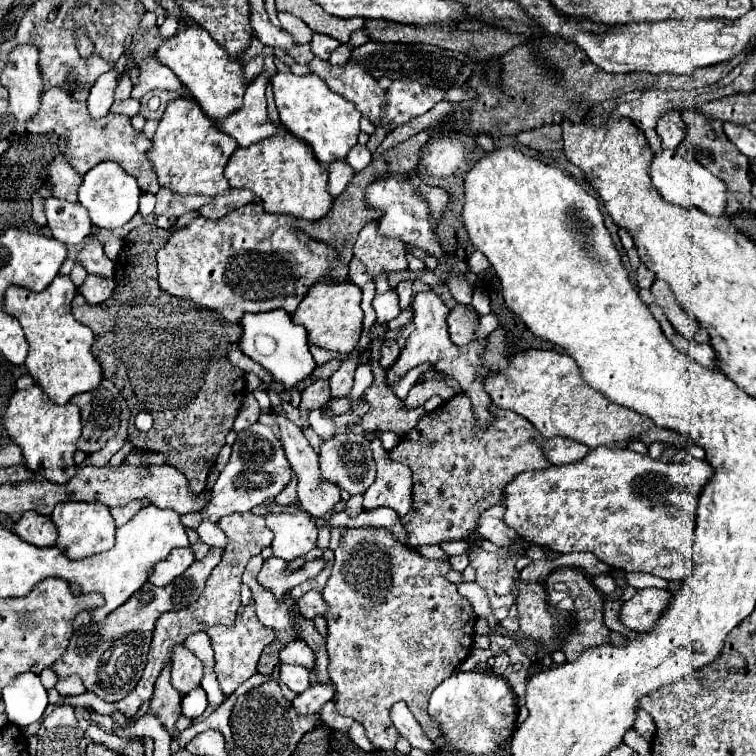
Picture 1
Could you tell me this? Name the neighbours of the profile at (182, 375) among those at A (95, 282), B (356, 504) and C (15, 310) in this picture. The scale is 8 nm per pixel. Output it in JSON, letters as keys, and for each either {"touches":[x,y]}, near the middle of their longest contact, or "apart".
{"A":{"touches":[105,300]},"B":"apart","C":{"touches":[91,331]}}

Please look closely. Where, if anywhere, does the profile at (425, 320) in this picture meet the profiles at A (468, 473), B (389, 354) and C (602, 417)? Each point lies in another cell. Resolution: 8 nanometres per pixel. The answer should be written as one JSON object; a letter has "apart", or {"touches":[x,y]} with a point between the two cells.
{"A":{"touches":[474,413]},"B":{"touches":[395,360]},"C":{"touches":[484,388]}}

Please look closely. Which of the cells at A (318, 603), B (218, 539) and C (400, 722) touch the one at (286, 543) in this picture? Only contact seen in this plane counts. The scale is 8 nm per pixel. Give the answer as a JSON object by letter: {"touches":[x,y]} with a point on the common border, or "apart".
{"A":"apart","B":"apart","C":"apart"}

